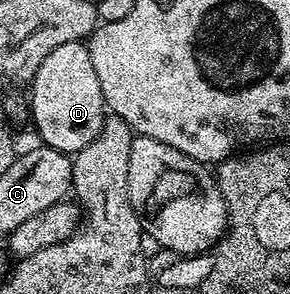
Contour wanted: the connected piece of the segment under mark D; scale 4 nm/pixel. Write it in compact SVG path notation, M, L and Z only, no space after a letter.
M84 42L58 44L50 56L42 60L38 72L32 77L30 122L40 133L39 141L58 152L75 156L86 144L98 136L106 117L102 84L94 73L94 63Z

